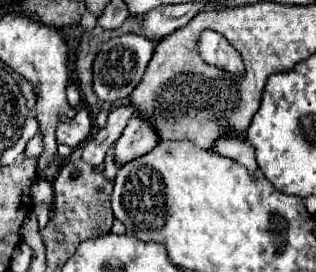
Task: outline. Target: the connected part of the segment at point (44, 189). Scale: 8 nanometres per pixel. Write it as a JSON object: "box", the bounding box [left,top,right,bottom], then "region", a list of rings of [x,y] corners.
{"box":[32,179,52,205],"region":[[[36,179],[34,185],[32,185],[32,199],[36,203],[44,201],[44,203],[52,205],[52,185],[46,183],[46,181],[42,181],[42,179]]]}

